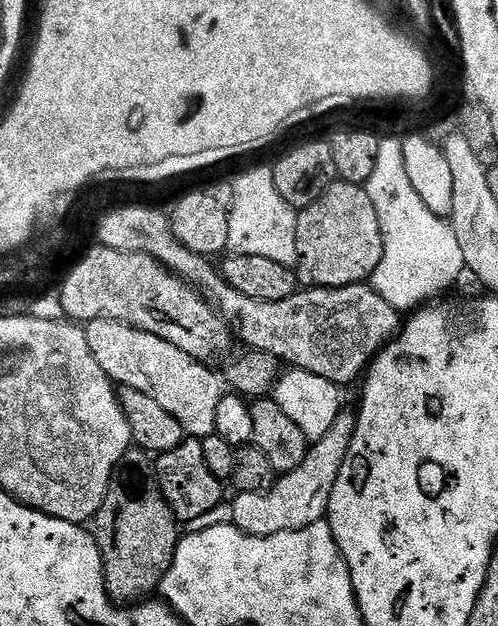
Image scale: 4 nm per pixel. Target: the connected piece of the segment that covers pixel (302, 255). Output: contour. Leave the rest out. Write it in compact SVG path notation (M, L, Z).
M336 181L307 208L297 215L297 281L305 288L343 288L359 286L372 279L375 268L383 260L385 241L379 228L379 212L371 204L371 196L365 186L356 186L350 182Z

